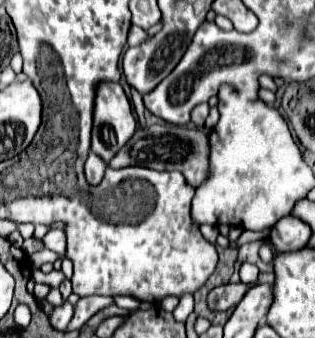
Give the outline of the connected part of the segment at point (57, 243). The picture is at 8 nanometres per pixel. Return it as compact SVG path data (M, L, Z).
M52 229L52 231L46 233L46 249L52 249L52 251L64 255L66 237L64 237L64 231L62 229Z

